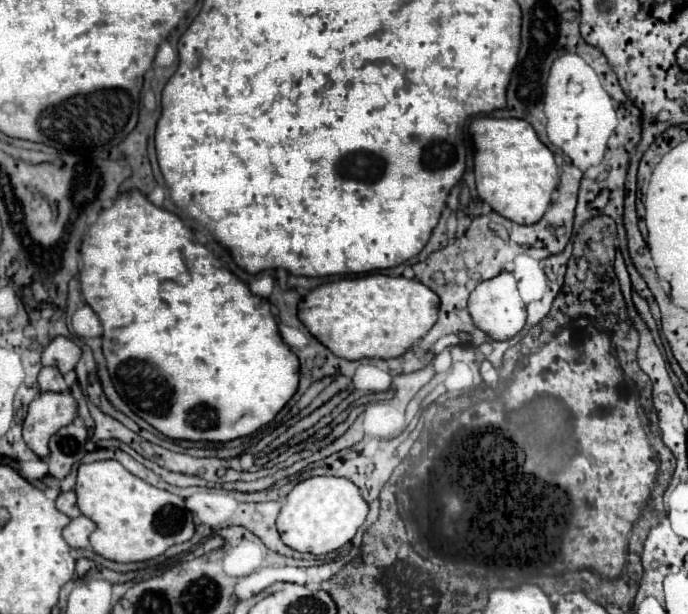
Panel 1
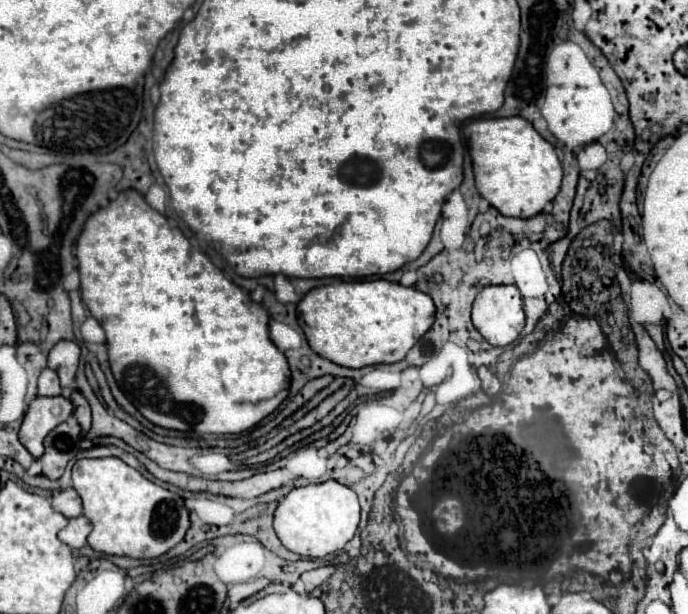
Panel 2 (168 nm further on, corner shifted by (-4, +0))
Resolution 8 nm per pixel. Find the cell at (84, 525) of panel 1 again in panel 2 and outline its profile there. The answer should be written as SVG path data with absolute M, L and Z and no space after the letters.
M85 516L71 518L69 524L59 532L59 540L65 542L69 548L83 548L87 544L87 536L91 532L91 522Z

